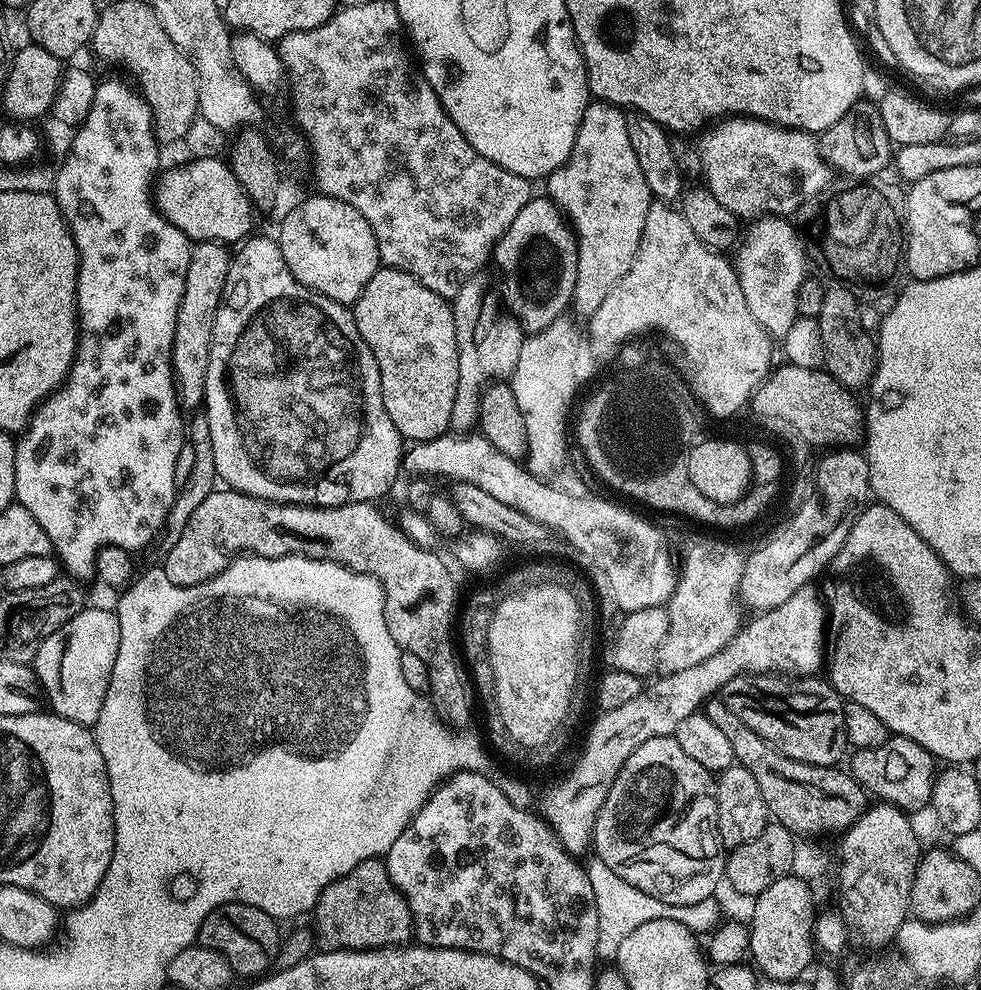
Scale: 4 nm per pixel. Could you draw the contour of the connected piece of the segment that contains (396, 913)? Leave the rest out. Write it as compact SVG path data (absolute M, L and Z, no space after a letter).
M380 858L358 862L350 874L326 886L316 903L315 916L314 944L317 949L326 952L394 948L407 945L414 936L408 903L393 886L387 863Z

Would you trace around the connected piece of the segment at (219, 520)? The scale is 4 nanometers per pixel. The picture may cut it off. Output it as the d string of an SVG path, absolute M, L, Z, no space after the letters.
M217 490L210 494L210 498L206 498L206 502L202 502L202 506L198 506L198 510L194 510L194 514L190 514L190 522L186 522L182 538L178 538L178 542L167 549L168 557L164 560L162 575L171 584L189 588L213 580L219 572L227 570L237 556L251 554L270 558L305 556L311 560L329 560L342 568L349 568L351 572L373 576L384 591L384 617L390 638L394 638L401 650L422 658L422 662L426 662L426 670L430 670L430 699L437 716L445 722L468 720L472 716L474 688L458 659L458 648L454 643L454 621L458 616L456 584L438 553L431 552L431 547L413 541L399 523L391 524L376 507L375 503L369 502L343 504L337 508L309 508L302 504L260 500L235 490Z

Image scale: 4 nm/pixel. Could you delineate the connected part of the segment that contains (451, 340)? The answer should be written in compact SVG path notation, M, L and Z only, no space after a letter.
M382 266L366 282L362 294L351 309L363 347L372 351L376 368L380 371L380 400L388 420L408 439L433 440L445 435L452 423L455 395L458 393L458 341L452 305L445 297L434 294L418 278L397 268Z

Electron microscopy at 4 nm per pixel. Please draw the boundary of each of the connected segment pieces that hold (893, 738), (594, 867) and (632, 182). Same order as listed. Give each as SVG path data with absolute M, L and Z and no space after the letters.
M892 734L886 742L882 742L882 746L857 748L851 754L850 775L859 782L869 797L876 796L872 798L901 810L929 807L932 799L934 757L918 742Z
M592 858L590 862L587 861L586 871L590 878L590 886L594 889L594 906L598 906L597 961L615 961L618 946L622 946L626 934L630 934L630 930L642 926L642 922L654 922L658 918L666 918L674 922L682 922L682 926L686 926L692 932L704 934L715 928L721 919L720 908L716 905L715 899L693 904L667 904L634 886L630 886L630 882L618 878L618 874L614 874L614 870L610 870L610 866L606 866L606 862L602 862L598 858Z
M592 102L585 107L568 161L546 177L546 184L547 195L559 205L576 234L578 278L572 295L575 307L585 308L585 313L591 314L630 270L640 245L648 207L654 203L652 191L646 186L646 178L642 178L642 169L638 167L638 157L630 147L624 112L617 105Z

